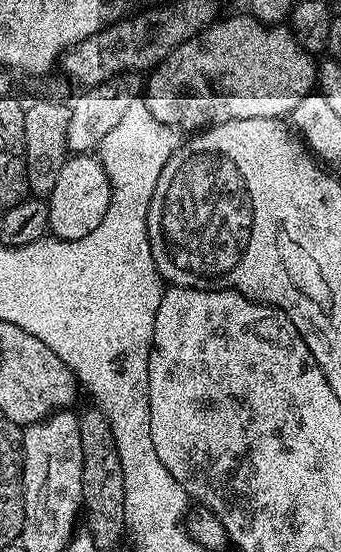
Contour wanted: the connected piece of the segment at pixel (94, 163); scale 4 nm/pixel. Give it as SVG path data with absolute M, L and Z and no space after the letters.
M73 153L66 159L55 189L48 195L49 231L58 239L78 239L87 237L107 213L111 201L111 185L103 169L100 158L93 153Z

